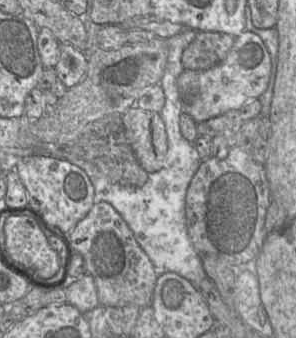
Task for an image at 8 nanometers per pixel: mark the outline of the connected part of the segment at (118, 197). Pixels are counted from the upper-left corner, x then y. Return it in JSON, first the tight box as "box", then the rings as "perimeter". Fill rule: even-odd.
{"box":[66,28,207,286],"perimeter":[[[184,28],[180,33],[166,40],[167,64],[160,85],[164,91],[165,104],[159,113],[164,121],[168,151],[165,164],[161,170],[149,174],[144,186],[127,188],[113,182],[95,164],[67,156],[66,160],[80,167],[90,178],[95,191],[95,202],[107,202],[121,215],[134,234],[142,250],[153,264],[155,273],[177,273],[197,286],[207,277],[201,256],[194,248],[186,226],[185,199],[192,178],[199,169],[202,159],[192,142],[186,140],[180,131],[180,116],[184,106],[179,93],[178,78],[184,70],[182,54],[185,48],[195,39],[198,31]]]}

